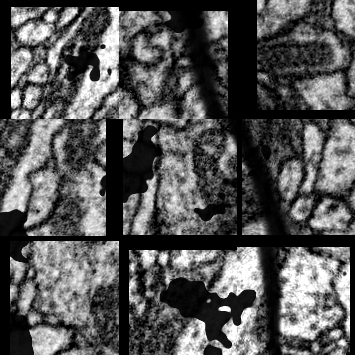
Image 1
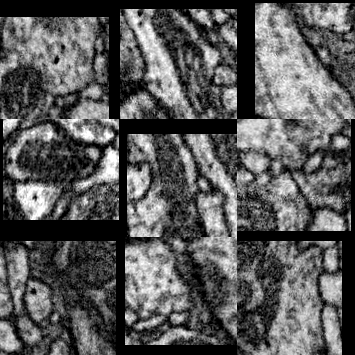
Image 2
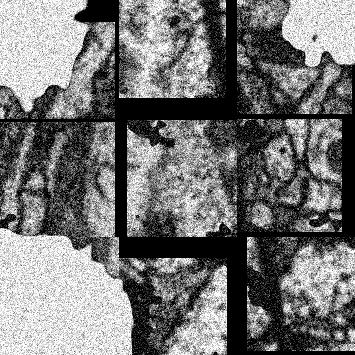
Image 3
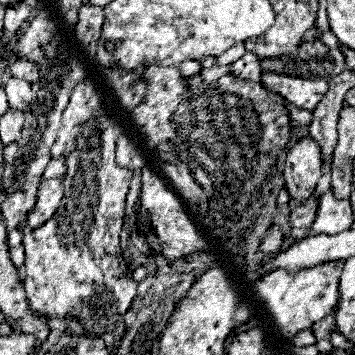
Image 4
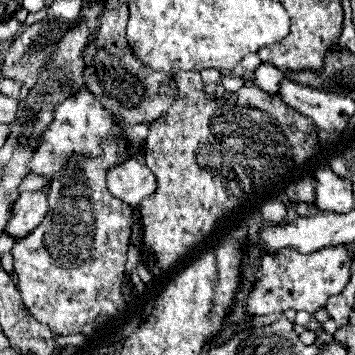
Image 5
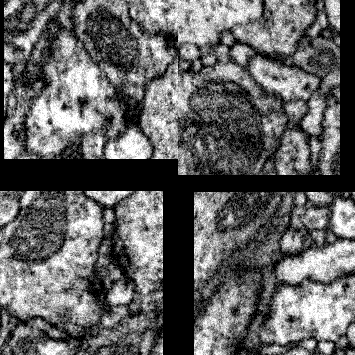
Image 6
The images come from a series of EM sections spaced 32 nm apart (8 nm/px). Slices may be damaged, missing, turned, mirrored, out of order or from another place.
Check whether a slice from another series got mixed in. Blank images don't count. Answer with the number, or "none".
none

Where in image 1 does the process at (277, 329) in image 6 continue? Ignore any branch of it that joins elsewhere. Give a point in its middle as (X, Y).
(310, 306)

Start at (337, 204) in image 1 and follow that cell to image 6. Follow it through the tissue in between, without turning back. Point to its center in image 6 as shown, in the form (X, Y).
(347, 220)

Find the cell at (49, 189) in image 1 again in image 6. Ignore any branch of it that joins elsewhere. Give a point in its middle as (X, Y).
(2, 209)

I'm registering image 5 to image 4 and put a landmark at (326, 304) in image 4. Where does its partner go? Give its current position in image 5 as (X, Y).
(341, 284)

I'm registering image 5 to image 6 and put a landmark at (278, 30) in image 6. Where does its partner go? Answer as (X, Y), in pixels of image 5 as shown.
(306, 47)

